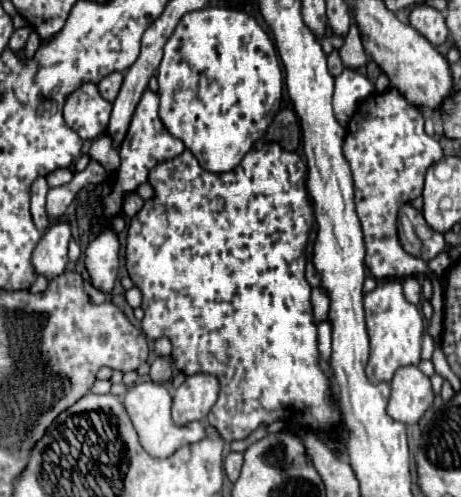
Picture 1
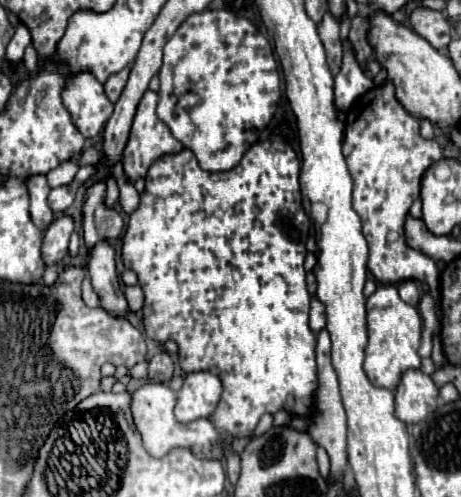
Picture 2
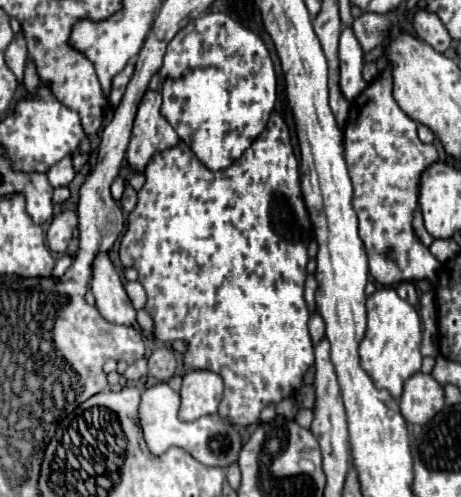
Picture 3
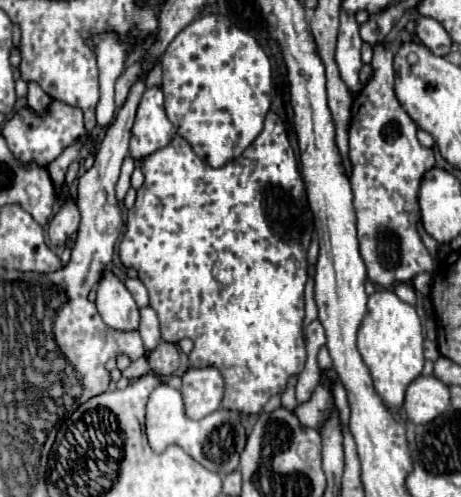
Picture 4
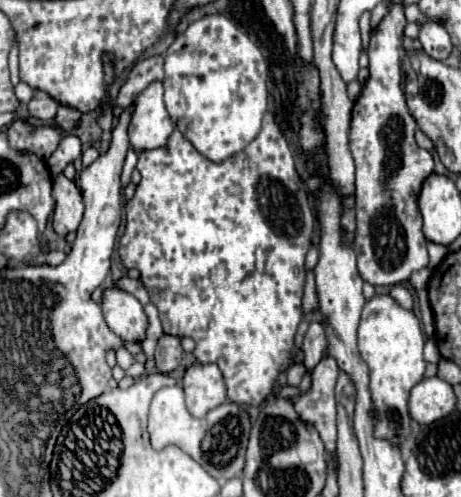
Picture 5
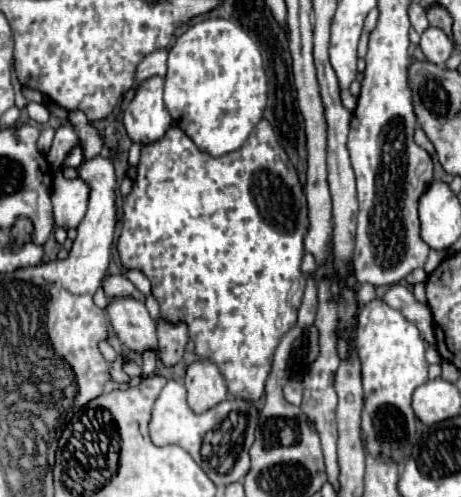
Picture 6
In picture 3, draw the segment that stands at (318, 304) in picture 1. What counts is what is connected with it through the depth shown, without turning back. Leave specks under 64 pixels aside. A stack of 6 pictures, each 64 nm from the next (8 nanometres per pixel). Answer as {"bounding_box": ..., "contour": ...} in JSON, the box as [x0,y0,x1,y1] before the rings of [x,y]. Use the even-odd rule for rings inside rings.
{"bounding_box":[308,310,324,342],"contour":[[[318,310],[310,316],[308,328],[310,328],[312,342],[320,342],[320,340],[324,338],[324,320],[322,320],[322,316],[320,316],[320,312],[318,312]]]}

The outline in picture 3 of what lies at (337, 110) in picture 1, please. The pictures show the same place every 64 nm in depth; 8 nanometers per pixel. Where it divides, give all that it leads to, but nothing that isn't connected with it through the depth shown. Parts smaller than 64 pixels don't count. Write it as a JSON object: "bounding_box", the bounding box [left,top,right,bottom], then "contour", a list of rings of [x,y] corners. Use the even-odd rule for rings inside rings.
{"bounding_box":[340,28,368,100],"contour":[[[344,28],[340,36],[340,92],[346,100],[354,100],[368,86],[362,78],[362,56],[352,28]]]}

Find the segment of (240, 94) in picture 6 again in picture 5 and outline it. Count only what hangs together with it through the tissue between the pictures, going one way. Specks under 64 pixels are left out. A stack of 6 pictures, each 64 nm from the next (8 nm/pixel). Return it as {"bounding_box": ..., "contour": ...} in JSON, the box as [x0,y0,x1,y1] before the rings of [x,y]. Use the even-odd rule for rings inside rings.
{"bounding_box":[164,14,268,162],"contour":[[[223,14],[204,16],[192,22],[176,40],[170,44],[164,60],[164,104],[166,110],[184,132],[184,138],[212,162],[226,160],[234,156],[244,146],[248,146],[260,132],[262,116],[267,109],[268,64],[264,62],[263,53],[254,38],[246,29],[237,24],[231,17]]]}

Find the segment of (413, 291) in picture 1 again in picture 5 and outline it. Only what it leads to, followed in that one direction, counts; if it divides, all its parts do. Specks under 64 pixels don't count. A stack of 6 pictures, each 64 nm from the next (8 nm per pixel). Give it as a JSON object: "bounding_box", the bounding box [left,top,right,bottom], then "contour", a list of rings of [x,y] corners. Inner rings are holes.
{"bounding_box":[390,284,414,308],"contour":[[[396,284],[396,286],[390,290],[390,296],[392,296],[400,306],[404,306],[404,308],[412,308],[412,306],[414,306],[412,292],[410,292],[406,286],[402,286],[402,284]]]}

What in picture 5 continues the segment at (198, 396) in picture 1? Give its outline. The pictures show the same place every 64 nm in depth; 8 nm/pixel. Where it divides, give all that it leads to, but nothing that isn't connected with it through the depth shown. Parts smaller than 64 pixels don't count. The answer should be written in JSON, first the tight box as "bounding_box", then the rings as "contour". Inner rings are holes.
{"bounding_box":[182,364,226,418],"contour":[[[194,364],[182,378],[186,406],[192,416],[202,418],[226,402],[226,386],[216,364]]]}

